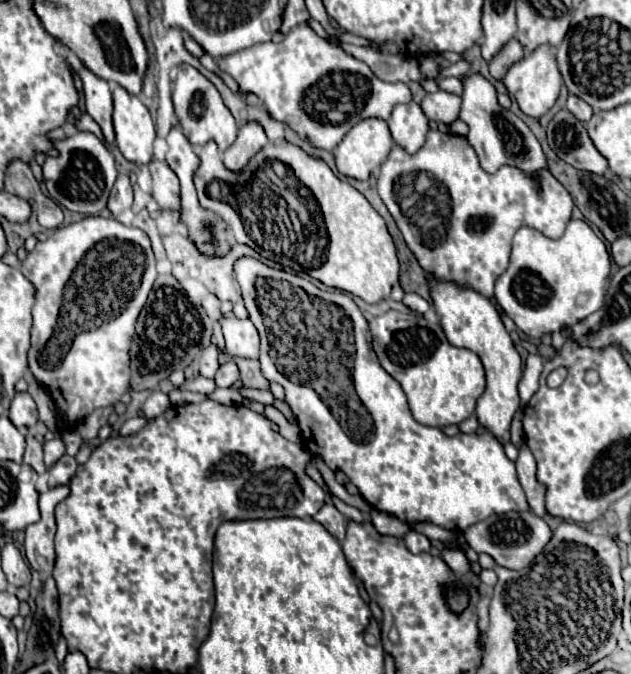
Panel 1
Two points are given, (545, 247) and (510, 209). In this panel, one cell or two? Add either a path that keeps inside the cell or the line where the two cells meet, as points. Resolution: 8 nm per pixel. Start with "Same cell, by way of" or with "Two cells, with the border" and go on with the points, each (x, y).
Two cells, with the border (493, 297), (495, 295), (495, 282), (508, 269), (512, 239), (516, 231), (520, 227), (533, 227), (552, 239), (559, 239), (564, 234), (571, 218)

